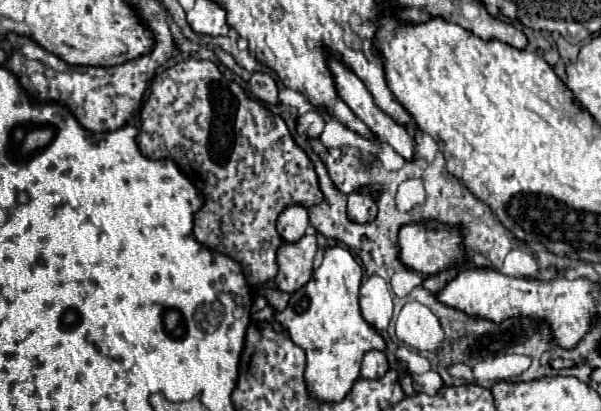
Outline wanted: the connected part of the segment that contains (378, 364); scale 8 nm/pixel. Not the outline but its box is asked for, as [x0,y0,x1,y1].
[360,352,388,380]

